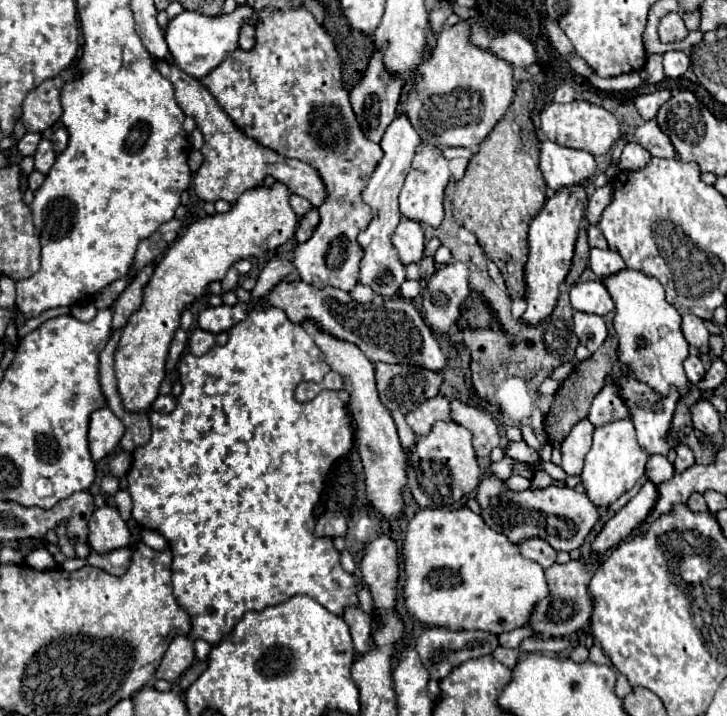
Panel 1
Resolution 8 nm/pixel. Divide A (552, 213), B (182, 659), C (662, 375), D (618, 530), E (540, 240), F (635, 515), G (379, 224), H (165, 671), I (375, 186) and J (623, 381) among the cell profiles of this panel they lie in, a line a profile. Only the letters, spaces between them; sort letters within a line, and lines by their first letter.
A E
B H
C
D F
G I
J

